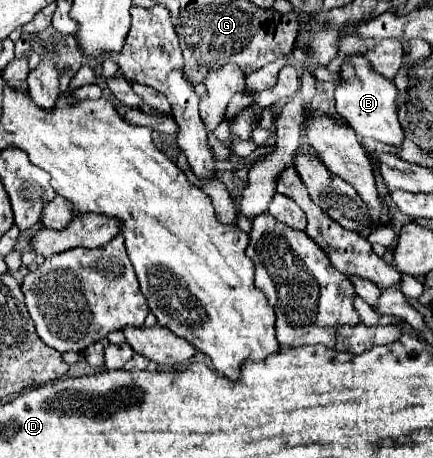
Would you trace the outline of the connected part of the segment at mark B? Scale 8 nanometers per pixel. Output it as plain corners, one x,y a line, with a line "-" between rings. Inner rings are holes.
352,55
346,59
342,71
342,81
336,87
336,111
338,115
356,131
360,139
370,137
386,145
402,147
404,133
398,123
396,115
396,103
398,103
398,89
392,81
386,81
382,75
378,75
366,57

